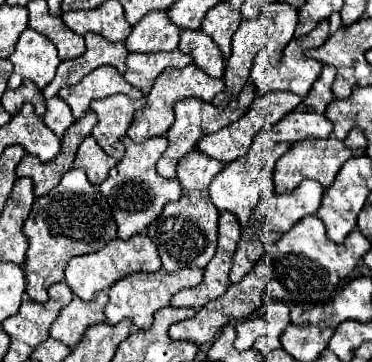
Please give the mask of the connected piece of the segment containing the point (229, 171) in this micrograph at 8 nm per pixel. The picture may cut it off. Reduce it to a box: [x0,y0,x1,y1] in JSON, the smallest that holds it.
[210,131,290,225]

